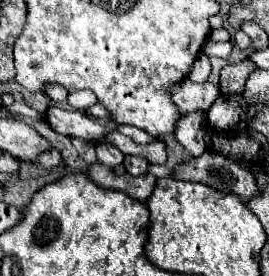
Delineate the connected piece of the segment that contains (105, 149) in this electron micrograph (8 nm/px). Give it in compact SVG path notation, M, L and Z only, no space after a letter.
M99 143L97 145L97 161L107 165L107 167L119 165L123 161L123 157L125 155L115 145L111 145L111 143Z

